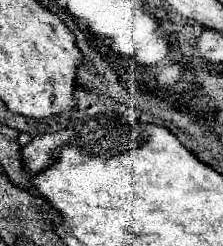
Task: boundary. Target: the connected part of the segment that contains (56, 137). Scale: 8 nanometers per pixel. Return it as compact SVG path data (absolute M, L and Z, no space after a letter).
M60 130L54 134L44 134L34 138L28 146L22 148L22 160L26 164L26 170L34 174L44 170L46 166L52 164L52 154L56 152L56 148L66 146L74 138L78 138L78 132L72 130Z

